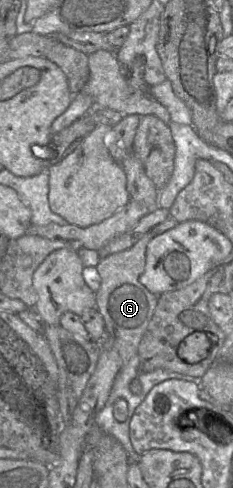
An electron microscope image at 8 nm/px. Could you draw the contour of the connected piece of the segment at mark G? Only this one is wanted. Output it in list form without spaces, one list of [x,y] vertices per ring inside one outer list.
[[[150,231],[131,248],[101,259],[96,266],[101,277],[101,285],[96,292],[96,308],[104,318],[106,334],[112,337],[122,364],[138,355],[140,341],[158,304],[158,296],[140,282],[146,265],[147,246],[153,238]]]

